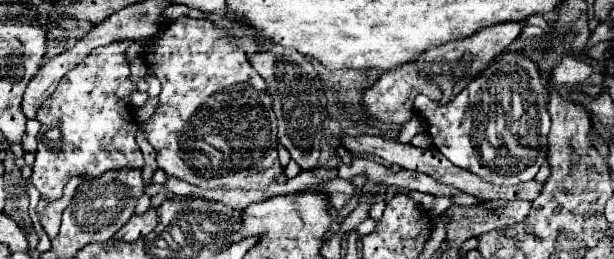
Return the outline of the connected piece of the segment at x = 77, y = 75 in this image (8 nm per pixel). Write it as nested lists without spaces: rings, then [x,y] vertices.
[[[124,40],[92,50],[84,62],[62,78],[54,94],[38,109],[36,120],[42,128],[30,180],[46,202],[60,198],[64,184],[72,176],[86,174],[96,178],[108,170],[144,166],[142,152],[136,144],[138,122],[132,118],[130,102],[130,94],[136,90],[126,58],[130,44],[132,40]]]

